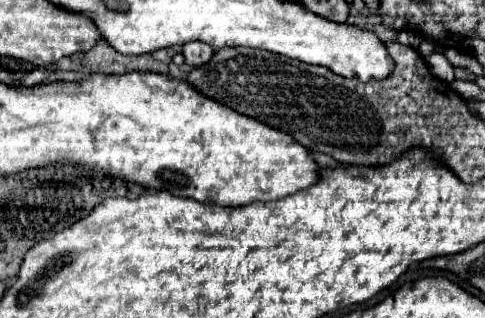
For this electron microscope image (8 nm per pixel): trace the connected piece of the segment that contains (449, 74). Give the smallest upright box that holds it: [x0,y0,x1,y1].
[426,54,454,82]

